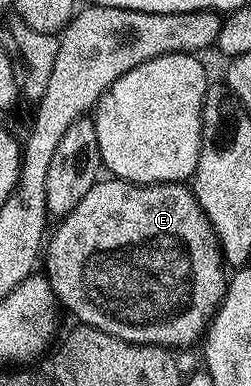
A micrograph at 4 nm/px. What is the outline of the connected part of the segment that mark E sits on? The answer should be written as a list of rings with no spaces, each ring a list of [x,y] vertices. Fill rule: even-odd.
[[[112,176],[106,177],[106,182],[103,180],[97,180],[93,187],[87,192],[85,196],[81,200],[79,200],[79,204],[76,204],[74,210],[71,211],[65,217],[60,219],[59,224],[61,227],[58,228],[57,231],[53,234],[53,239],[48,239],[47,242],[47,250],[49,246],[49,272],[47,272],[47,278],[49,282],[52,283],[52,288],[54,293],[56,294],[56,299],[58,303],[62,307],[65,306],[70,310],[71,313],[74,314],[78,319],[76,320],[78,323],[94,326],[97,330],[102,330],[103,332],[107,332],[111,336],[115,336],[119,340],[123,340],[124,342],[137,342],[141,346],[164,346],[166,348],[174,348],[173,346],[189,346],[193,341],[200,339],[202,335],[206,333],[207,327],[213,317],[214,314],[217,313],[217,307],[221,304],[221,299],[225,296],[225,288],[227,285],[227,266],[223,261],[223,255],[221,252],[221,247],[217,240],[217,234],[213,231],[213,225],[207,220],[207,216],[203,212],[203,208],[199,203],[197,203],[197,198],[193,194],[192,189],[188,185],[178,184],[176,182],[159,182],[156,184],[142,184],[140,182],[125,182],[121,178],[114,178]]]

